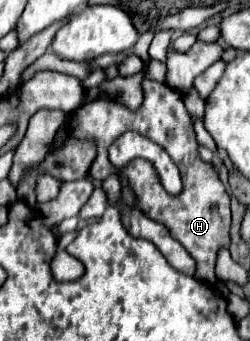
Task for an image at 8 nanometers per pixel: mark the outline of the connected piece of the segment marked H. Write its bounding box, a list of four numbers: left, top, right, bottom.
[69,80,231,284]

